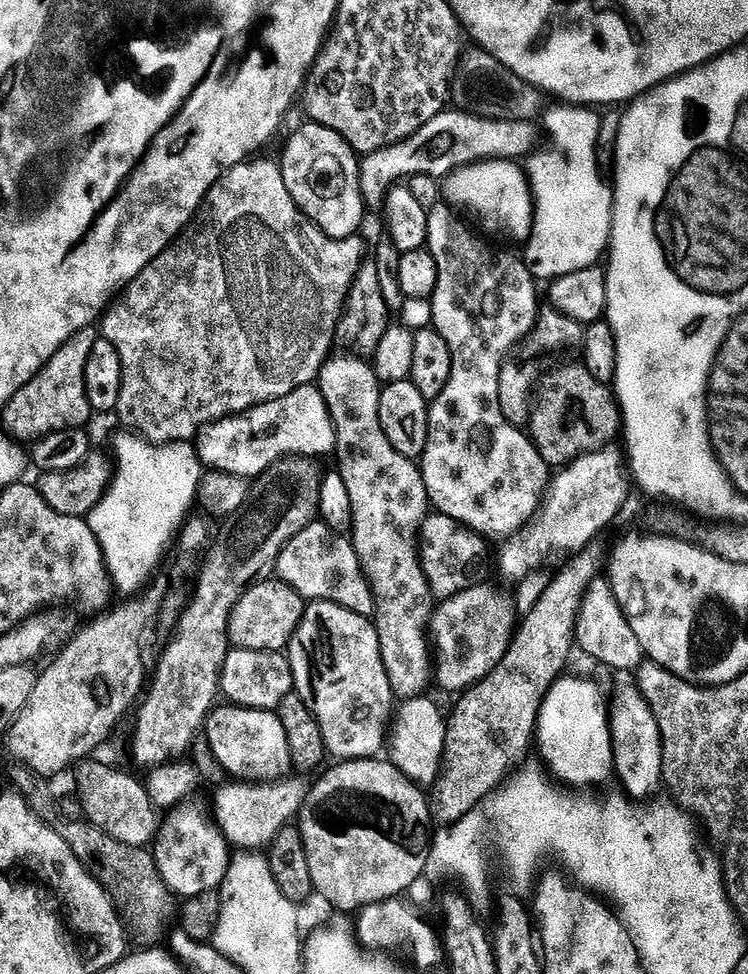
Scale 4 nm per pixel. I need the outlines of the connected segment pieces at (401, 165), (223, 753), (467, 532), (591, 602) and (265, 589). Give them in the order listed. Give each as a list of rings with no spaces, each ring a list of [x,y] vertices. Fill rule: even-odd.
[[[439,115],[428,122],[426,126],[420,127],[410,139],[403,140],[402,143],[396,143],[394,146],[383,148],[380,151],[367,153],[363,157],[360,166],[360,189],[363,192],[364,205],[368,213],[364,215],[364,220],[361,224],[361,233],[369,241],[376,242],[380,240],[382,236],[381,231],[377,231],[378,222],[375,216],[372,215],[372,212],[381,213],[385,209],[388,193],[399,181],[397,178],[400,172],[408,172],[407,174],[412,176],[427,174],[437,180],[442,180],[448,175],[445,170],[442,170],[442,166],[440,166],[438,162],[428,162],[430,152],[426,151],[434,138],[438,135],[438,130],[440,130],[440,124],[442,124],[442,122],[444,122],[444,117]]]
[[[217,707],[206,722],[206,734],[208,730],[212,752],[221,766],[240,782],[255,782],[268,786],[273,782],[283,781],[287,777],[284,775],[293,771],[293,766],[290,743],[279,715],[276,712],[249,708],[223,707]]]
[[[437,513],[429,515],[422,536],[421,561],[435,597],[445,600],[489,579],[487,541],[472,529]]]
[[[598,578],[592,583],[583,598],[576,621],[576,640],[579,651],[582,650],[614,670],[633,673],[641,668],[646,658],[628,616],[613,596],[612,585],[604,578]]]
[[[279,578],[263,580],[258,586],[251,588],[242,602],[238,602],[238,606],[234,608],[228,631],[232,648],[284,652],[304,620],[305,609],[306,601],[298,594],[298,590]]]

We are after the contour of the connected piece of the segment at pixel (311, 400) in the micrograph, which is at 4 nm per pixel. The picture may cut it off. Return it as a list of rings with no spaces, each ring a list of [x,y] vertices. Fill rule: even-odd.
[[[307,384],[277,400],[205,424],[196,434],[194,447],[205,469],[255,478],[284,456],[331,457],[336,451],[336,431],[319,387]]]

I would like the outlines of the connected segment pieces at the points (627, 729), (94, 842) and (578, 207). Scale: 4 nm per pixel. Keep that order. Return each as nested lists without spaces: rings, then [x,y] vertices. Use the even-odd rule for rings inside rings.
[[[637,685],[628,690],[626,706],[618,702],[610,712],[609,728],[612,732],[612,749],[617,779],[629,796],[646,796],[652,793],[663,779],[662,740],[657,719]]]
[[[68,822],[63,825],[62,835],[77,856],[79,862],[88,868],[96,879],[103,886],[106,894],[112,899],[113,906],[124,926],[124,931],[134,941],[137,940],[140,946],[160,946],[164,943],[164,935],[172,928],[172,923],[178,920],[178,900],[173,892],[166,886],[162,874],[156,865],[156,857],[147,847],[138,847],[118,842],[110,834],[106,834],[101,828],[87,822]]]
[[[539,152],[526,164],[536,217],[522,259],[537,281],[551,282],[557,276],[574,274],[574,270],[594,268],[601,263],[612,238],[614,192],[609,181],[607,184],[600,177],[598,161],[570,164],[562,154]]]

